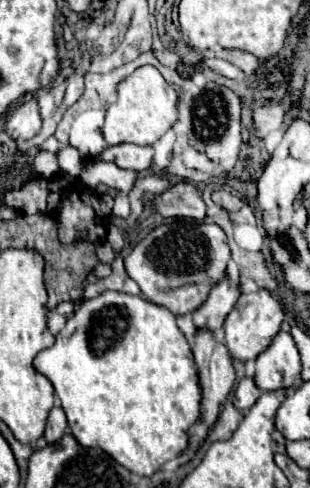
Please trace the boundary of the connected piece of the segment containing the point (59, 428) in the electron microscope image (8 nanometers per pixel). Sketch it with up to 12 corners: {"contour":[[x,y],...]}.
{"contour":[[54,407],[48,415],[44,439],[60,441],[68,429],[66,413]]}

